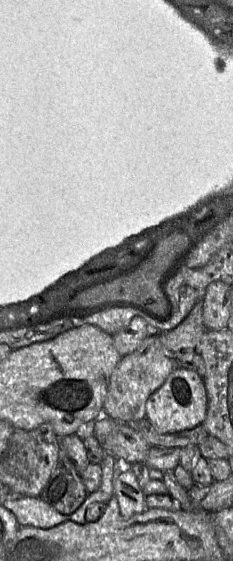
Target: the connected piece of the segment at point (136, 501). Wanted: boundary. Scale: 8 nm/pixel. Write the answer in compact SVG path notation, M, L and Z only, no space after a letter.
M130 467L122 471L114 482L114 495L119 504L119 511L124 518L130 518L147 509L146 495Z

